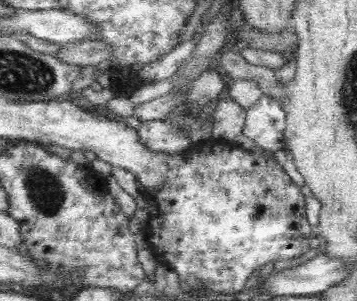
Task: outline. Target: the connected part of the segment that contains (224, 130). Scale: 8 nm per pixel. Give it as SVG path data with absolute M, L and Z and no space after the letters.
M225 97L219 102L212 116L212 139L225 139L236 142L246 123L246 109L235 100Z

